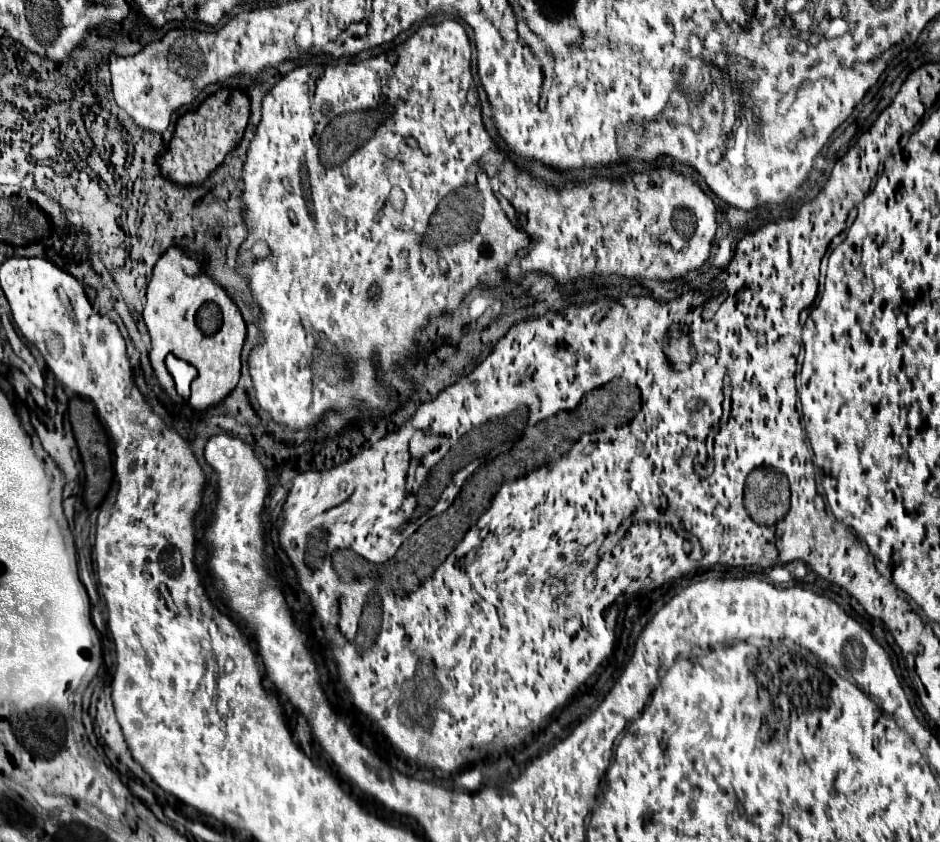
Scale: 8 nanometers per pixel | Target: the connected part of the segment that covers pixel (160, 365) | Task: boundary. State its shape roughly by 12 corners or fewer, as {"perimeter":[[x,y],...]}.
{"perimeter":[[180,245],[154,265],[144,321],[160,385],[166,357],[198,369],[190,405],[240,379],[246,325]]}

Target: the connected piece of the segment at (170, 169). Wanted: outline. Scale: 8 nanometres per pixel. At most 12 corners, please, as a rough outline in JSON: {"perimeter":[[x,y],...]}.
{"perimeter":[[244,89],[186,113],[158,159],[180,185],[204,181],[242,141]]}

